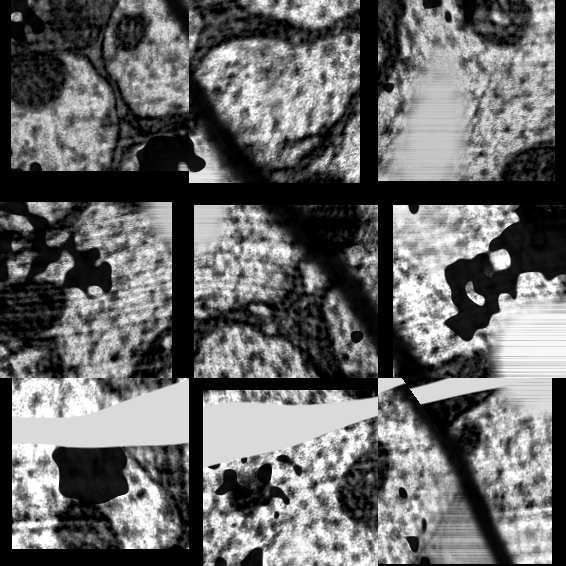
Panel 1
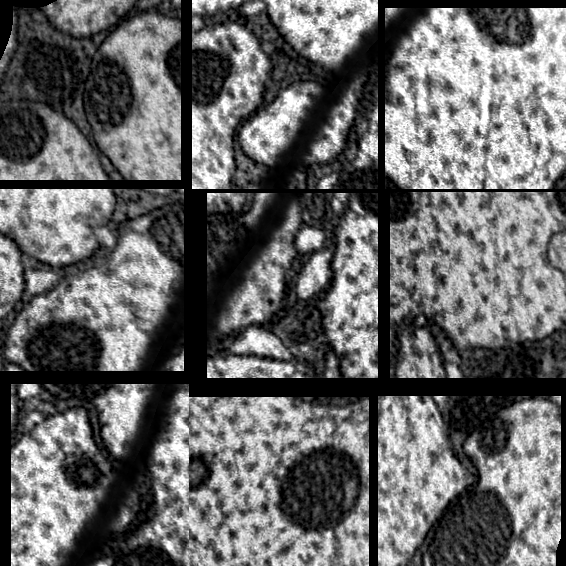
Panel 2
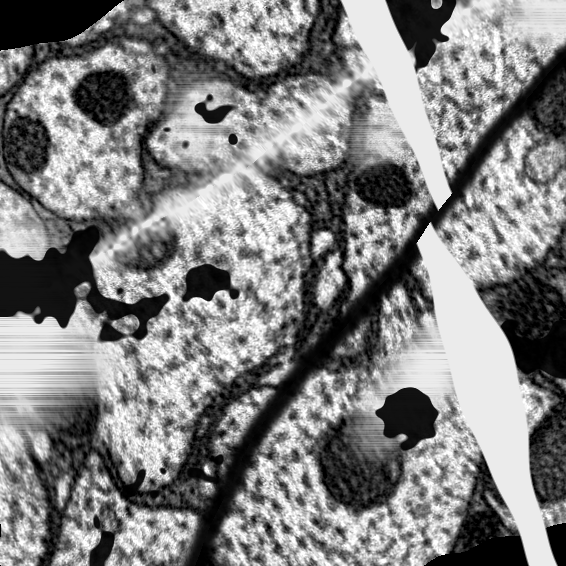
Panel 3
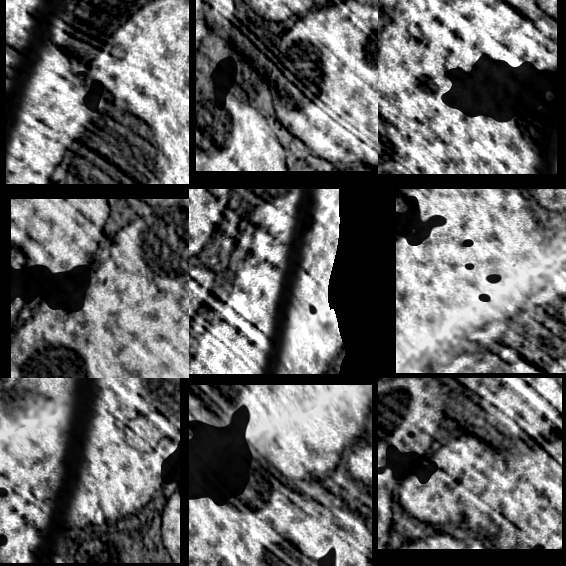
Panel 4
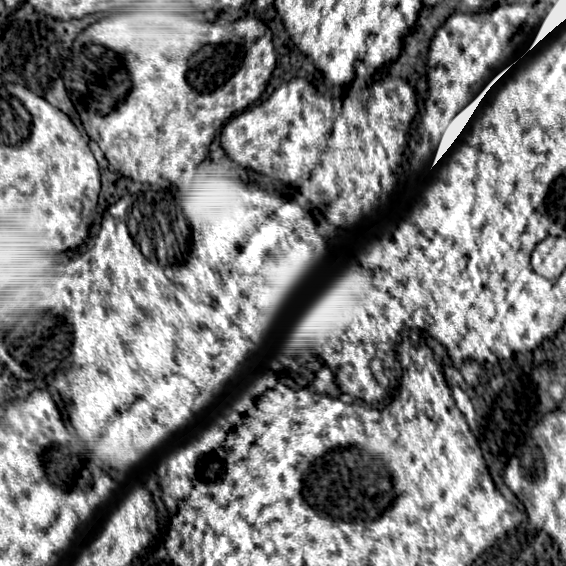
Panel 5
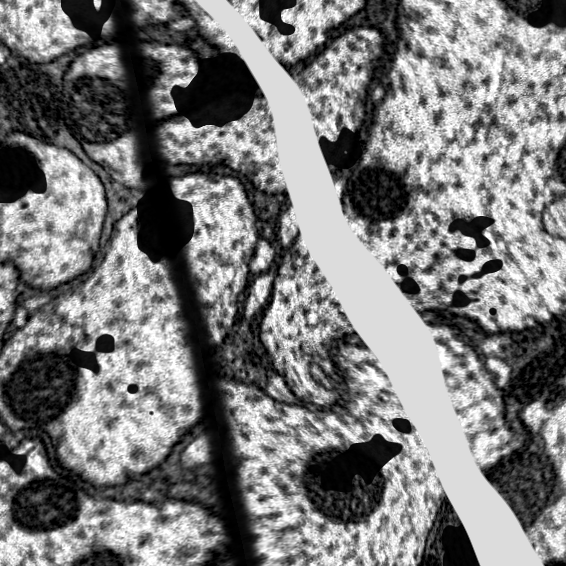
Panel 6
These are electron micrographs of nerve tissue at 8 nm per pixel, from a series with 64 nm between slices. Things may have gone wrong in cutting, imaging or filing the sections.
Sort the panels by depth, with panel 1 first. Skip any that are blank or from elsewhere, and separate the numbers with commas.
1, 3, 2, 5, 6, 4

